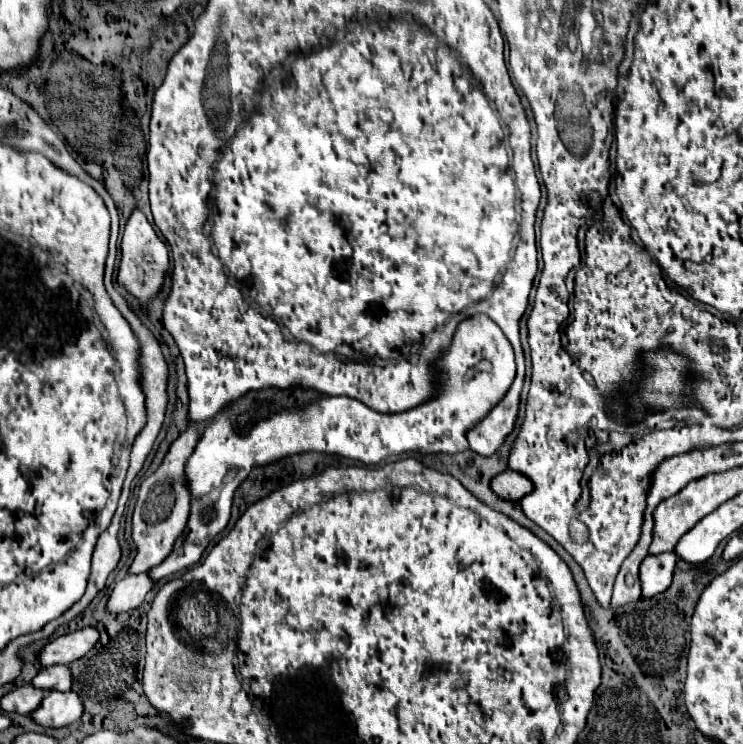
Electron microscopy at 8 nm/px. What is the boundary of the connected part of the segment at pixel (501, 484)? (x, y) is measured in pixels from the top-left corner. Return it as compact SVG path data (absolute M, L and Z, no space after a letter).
M506 469L504 473L496 475L492 479L490 487L504 501L520 501L524 495L532 493L532 489L534 489L534 485L530 483L530 479L526 475L512 471L512 469Z

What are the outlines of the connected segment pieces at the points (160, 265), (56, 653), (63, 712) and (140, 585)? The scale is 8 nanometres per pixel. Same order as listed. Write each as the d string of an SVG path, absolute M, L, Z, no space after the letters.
M134 209L126 223L124 237L122 237L122 263L120 263L118 281L134 297L138 297L142 303L146 303L160 291L166 271L168 271L168 249L166 249L164 241L156 235L156 231L152 229L152 225L144 217L144 213Z
M84 627L84 629L78 629L74 633L62 635L62 637L50 641L42 649L40 663L44 667L56 665L56 663L68 665L68 663L84 657L98 643L98 639L100 639L100 633L96 627Z
M50 691L42 705L32 713L32 719L42 727L66 727L78 721L84 713L82 697L74 691Z
M148 571L138 575L126 575L120 583L116 583L116 589L112 591L108 601L108 609L114 613L136 609L152 587L154 587L154 581Z

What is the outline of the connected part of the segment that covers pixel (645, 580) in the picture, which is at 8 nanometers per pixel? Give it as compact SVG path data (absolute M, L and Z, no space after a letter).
M674 551L648 555L642 561L642 567L640 567L642 597L654 597L670 587L676 561L678 561L678 555Z

